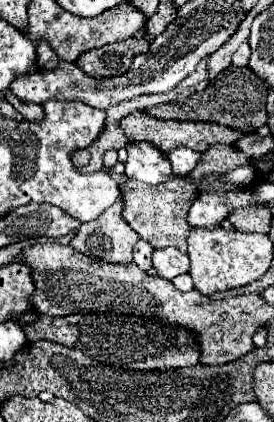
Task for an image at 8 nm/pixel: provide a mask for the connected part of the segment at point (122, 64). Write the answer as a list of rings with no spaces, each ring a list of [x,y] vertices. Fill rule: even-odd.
[[[131,37],[127,41],[85,51],[79,55],[75,65],[93,77],[111,77],[117,73],[125,73],[129,69],[131,59],[139,53],[145,53],[147,49],[149,49],[147,39]]]

